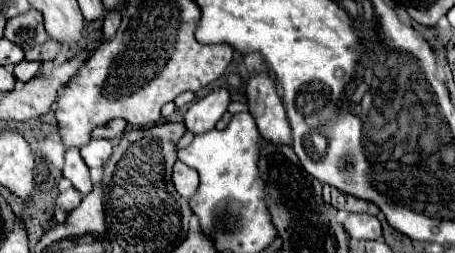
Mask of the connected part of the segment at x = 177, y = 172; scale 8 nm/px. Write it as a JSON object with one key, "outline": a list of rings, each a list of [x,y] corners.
{"outline":[[[177,160],[175,168],[173,168],[173,182],[181,196],[191,198],[191,194],[195,194],[197,186],[199,186],[199,174]]]}

